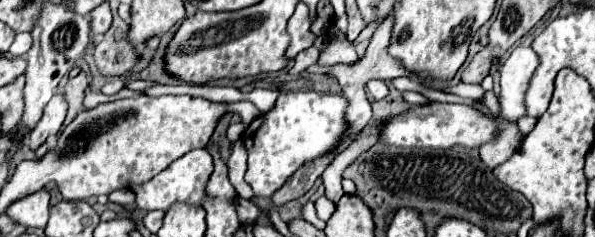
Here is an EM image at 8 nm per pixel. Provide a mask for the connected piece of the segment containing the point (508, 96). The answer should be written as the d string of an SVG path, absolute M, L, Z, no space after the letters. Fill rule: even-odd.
M517 46L511 50L511 54L521 54L517 58L507 58L501 68L505 70L505 80L501 88L501 116L507 120L517 120L525 114L523 96L529 86L529 80L539 64L539 56L533 52L531 46Z

